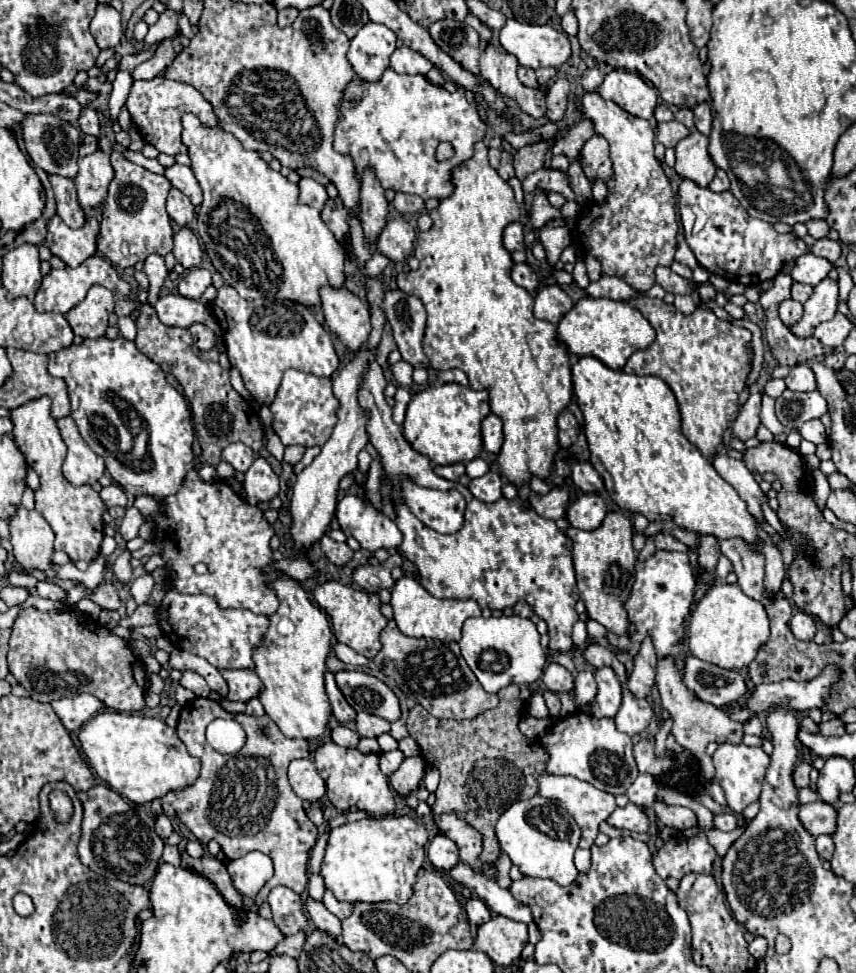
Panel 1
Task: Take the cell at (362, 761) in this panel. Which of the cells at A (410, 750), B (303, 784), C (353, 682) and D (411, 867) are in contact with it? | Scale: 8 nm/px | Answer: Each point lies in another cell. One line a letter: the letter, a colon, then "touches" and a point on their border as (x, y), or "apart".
A: apart
B: touches (319, 774)
C: apart
D: touches (381, 815)

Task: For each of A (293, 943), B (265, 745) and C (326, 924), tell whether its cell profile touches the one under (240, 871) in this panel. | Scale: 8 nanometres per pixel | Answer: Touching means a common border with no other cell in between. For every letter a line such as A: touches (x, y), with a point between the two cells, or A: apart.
A: apart
B: touches (262, 853)
C: apart

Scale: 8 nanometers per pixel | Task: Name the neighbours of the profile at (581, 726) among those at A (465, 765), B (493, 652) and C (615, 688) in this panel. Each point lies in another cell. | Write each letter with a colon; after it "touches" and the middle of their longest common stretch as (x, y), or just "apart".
A: touches (545, 752)
B: apart
C: touches (599, 717)

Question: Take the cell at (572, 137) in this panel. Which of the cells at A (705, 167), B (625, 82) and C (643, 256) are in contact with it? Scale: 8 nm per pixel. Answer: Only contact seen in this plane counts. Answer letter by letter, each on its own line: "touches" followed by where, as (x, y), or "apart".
A: apart
B: apart
C: touches (591, 124)

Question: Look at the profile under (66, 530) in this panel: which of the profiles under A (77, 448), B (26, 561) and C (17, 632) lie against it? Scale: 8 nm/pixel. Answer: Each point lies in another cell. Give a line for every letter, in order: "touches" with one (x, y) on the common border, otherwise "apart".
A: touches (64, 459)
B: touches (49, 524)
C: apart

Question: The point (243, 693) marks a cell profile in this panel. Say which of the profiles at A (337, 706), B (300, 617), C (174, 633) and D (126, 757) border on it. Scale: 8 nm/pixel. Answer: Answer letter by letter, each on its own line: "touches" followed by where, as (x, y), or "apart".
A: apart
B: touches (260, 680)
C: touches (237, 668)
D: apart

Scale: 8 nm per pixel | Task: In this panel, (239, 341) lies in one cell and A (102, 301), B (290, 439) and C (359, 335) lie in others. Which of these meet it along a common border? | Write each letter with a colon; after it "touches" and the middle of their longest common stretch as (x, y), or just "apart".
A: apart
B: touches (300, 371)
C: touches (329, 331)

